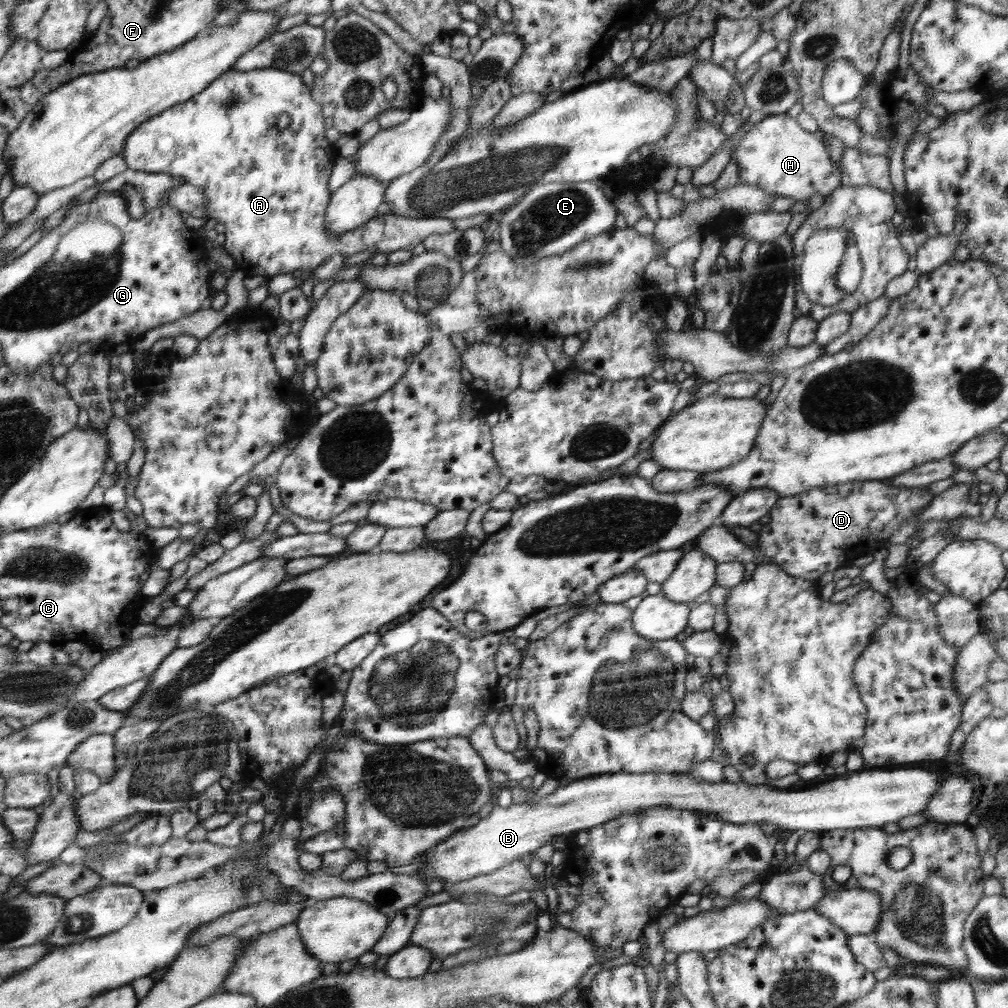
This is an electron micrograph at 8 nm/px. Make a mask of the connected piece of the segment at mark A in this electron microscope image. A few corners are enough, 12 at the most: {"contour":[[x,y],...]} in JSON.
{"contour":[[228,70],[128,169],[201,186],[246,277],[412,250],[450,219],[327,232],[340,155],[299,73]]}

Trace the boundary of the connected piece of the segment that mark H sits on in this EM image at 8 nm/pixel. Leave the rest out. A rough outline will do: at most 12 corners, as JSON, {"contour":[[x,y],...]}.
{"contour":[[786,113],[731,150],[739,182],[806,203],[842,182],[823,142]]}

